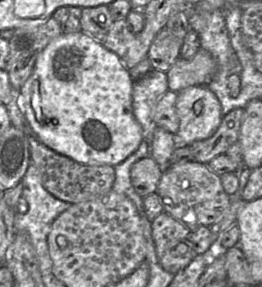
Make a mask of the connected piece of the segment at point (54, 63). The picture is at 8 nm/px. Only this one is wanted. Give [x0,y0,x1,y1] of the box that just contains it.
[19,31,143,166]

